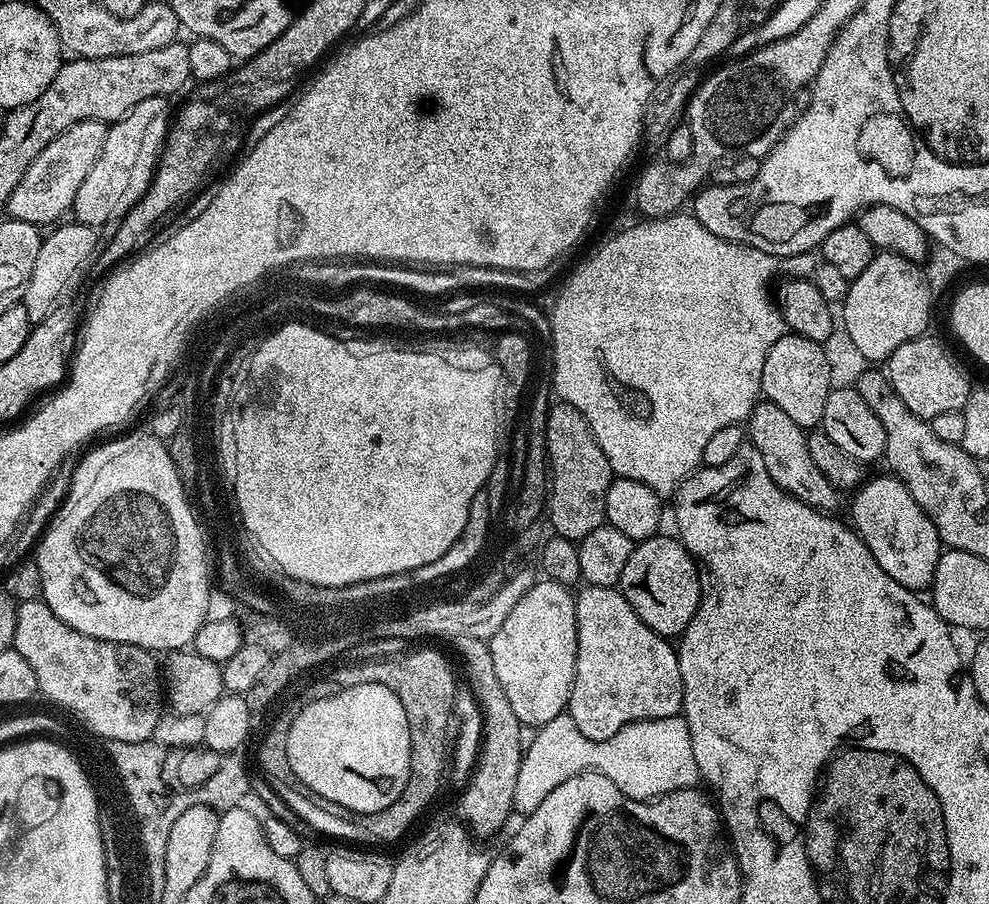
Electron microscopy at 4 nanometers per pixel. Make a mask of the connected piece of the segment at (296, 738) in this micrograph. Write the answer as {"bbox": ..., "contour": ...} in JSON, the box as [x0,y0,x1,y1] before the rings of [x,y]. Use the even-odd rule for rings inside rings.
{"bbox":[286,684,412,814],"contour":[[[349,684],[341,687],[340,692],[332,692],[315,700],[312,703],[305,704],[304,708],[293,718],[289,726],[289,736],[286,738],[286,754],[289,758],[289,764],[293,768],[294,774],[310,788],[316,795],[320,795],[324,800],[337,803],[338,806],[345,807],[346,810],[356,811],[358,814],[374,814],[386,810],[406,790],[408,780],[412,777],[412,767],[410,766],[410,726],[406,722],[406,710],[402,710],[402,702],[398,702],[398,694],[381,684]]]}

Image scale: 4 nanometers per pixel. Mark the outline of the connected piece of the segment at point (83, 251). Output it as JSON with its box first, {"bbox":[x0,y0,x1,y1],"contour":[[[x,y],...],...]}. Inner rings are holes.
{"bbox":[22,222,98,326],"contour":[[[75,222],[63,224],[53,227],[49,231],[53,232],[49,236],[47,233],[41,239],[38,258],[34,262],[34,274],[30,274],[30,282],[22,293],[24,309],[26,314],[30,314],[30,322],[34,326],[55,311],[61,301],[64,300],[62,299],[64,291],[71,286],[72,279],[87,266],[88,259],[93,259],[98,248],[98,244],[96,246],[97,229]]]}

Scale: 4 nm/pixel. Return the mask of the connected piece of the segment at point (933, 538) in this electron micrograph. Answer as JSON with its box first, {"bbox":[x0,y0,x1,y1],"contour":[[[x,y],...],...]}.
{"bbox":[852,474,942,594],"contour":[[[885,474],[872,481],[861,483],[856,497],[852,500],[852,520],[860,539],[874,554],[878,566],[902,586],[917,594],[931,589],[934,570],[942,551],[940,532],[932,525],[928,515],[918,506],[918,502],[906,490],[897,476]]]}

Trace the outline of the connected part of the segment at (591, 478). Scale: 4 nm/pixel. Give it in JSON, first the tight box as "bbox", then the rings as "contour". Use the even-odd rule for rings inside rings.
{"bbox":[544,402,614,542],"contour":[[[556,402],[556,405],[553,403],[548,409],[548,417],[544,425],[550,473],[550,495],[546,500],[546,508],[549,513],[552,511],[551,531],[555,535],[579,542],[582,538],[586,538],[586,534],[590,534],[590,530],[598,530],[598,526],[605,523],[606,494],[612,485],[614,473],[602,446],[598,446],[598,438],[594,438],[586,418],[581,412],[574,410],[574,406],[563,402]]]}

